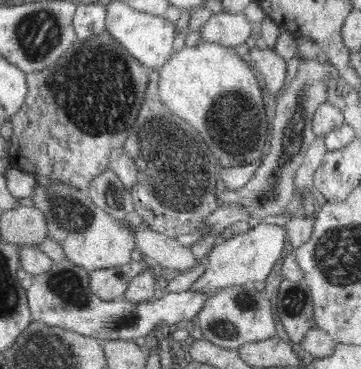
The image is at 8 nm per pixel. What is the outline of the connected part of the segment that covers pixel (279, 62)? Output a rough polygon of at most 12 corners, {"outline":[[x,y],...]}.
{"outline":[[265,47],[249,49],[254,70],[272,91],[283,85],[287,63]]}

